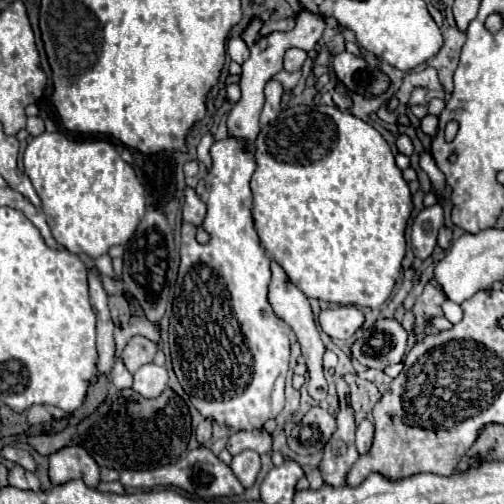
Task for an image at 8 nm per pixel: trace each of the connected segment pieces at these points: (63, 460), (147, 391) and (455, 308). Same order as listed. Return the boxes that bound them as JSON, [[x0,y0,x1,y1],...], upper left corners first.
[[49,447,99,487],[131,363,167,397],[442,299,463,324]]

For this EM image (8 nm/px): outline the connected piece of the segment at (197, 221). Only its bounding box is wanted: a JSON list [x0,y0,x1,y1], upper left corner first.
[183,187,205,225]

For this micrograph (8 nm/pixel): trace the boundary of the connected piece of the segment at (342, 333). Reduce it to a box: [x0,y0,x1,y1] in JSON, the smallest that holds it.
[319,305,365,339]

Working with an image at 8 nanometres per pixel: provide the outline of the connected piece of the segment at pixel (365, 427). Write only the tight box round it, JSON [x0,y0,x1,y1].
[357,421,375,455]

